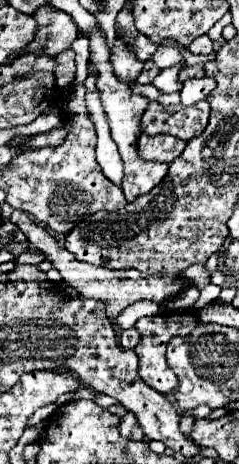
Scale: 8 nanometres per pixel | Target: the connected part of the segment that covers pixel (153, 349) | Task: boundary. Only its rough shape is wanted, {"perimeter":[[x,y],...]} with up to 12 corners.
{"perimeter":[[196,309],[142,317],[140,377],[170,393],[178,379],[166,343],[198,325]]}

